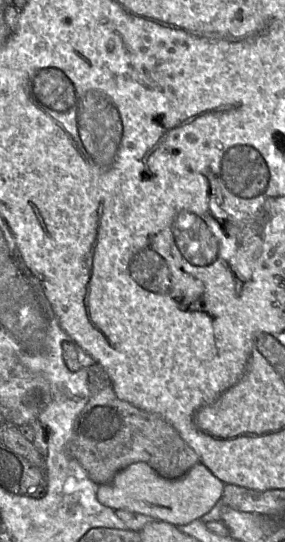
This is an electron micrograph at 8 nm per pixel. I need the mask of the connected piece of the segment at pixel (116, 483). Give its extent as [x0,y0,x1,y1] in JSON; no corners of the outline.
[97,462,225,526]

